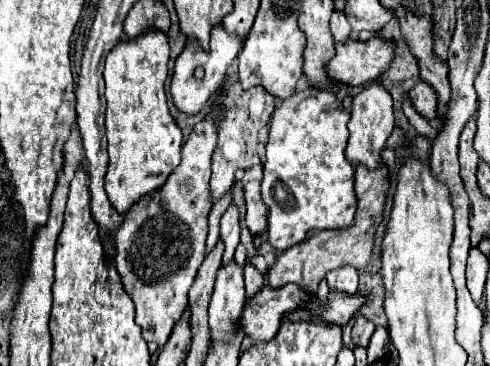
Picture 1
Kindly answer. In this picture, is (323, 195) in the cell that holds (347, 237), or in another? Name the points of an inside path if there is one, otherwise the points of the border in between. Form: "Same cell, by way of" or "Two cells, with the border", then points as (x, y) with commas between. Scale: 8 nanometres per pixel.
Two cells, with the border (316, 231), (336, 230), (339, 228), (346, 228), (354, 224), (354, 215), (356, 214), (357, 209), (357, 199), (354, 191), (354, 175), (356, 167)

